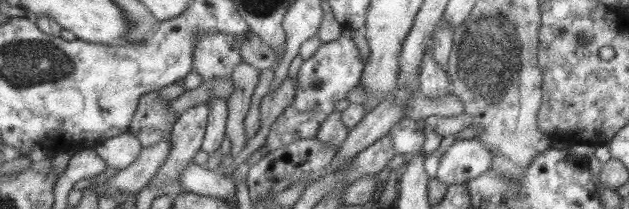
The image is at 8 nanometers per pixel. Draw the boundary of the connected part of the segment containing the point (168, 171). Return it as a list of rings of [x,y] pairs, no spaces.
[[[200,103],[184,110],[169,134],[169,151],[152,175],[148,184],[178,180],[181,172],[192,162],[192,156],[201,149],[204,129],[208,122],[208,106]]]

